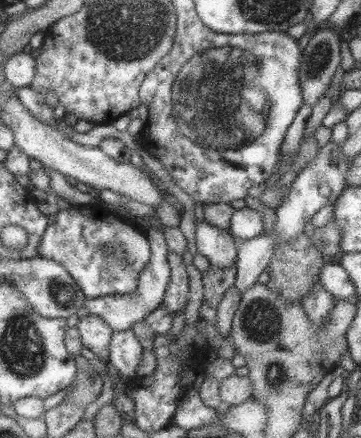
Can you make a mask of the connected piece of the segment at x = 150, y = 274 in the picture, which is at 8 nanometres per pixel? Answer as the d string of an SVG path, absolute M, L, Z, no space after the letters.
M146 228L144 234L149 243L150 259L136 279L136 289L132 293L126 293L126 295L111 294L110 296L84 300L83 306L88 309L88 313L100 317L110 326L110 329L116 332L130 329L133 323L146 318L163 301L170 275L170 266L166 260L166 253L169 249L160 228Z

